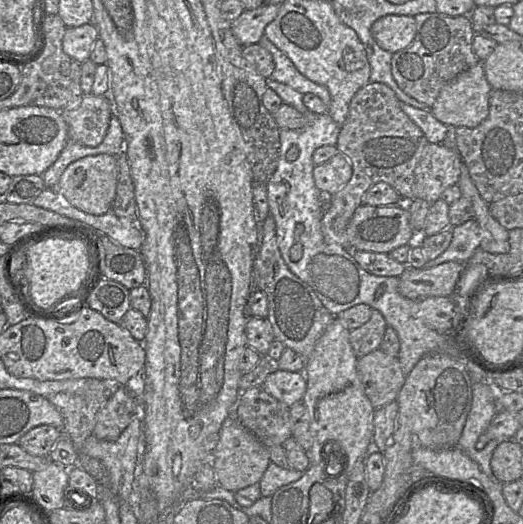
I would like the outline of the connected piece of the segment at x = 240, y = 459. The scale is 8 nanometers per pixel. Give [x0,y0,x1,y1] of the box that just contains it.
[213,415,270,492]

